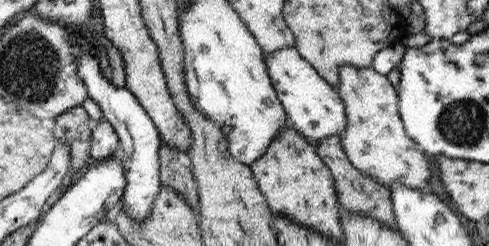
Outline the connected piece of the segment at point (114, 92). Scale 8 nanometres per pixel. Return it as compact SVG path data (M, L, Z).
M80 47L77 52L77 59L80 60L80 75L88 87L89 95L101 108L103 117L115 128L118 135L120 160L124 166L126 187L120 199L120 205L125 208L133 220L149 217L151 206L161 190L161 177L159 177L159 148L161 138L157 126L145 112L140 100L127 87L113 87L109 79L103 77L99 61L95 55L91 55L87 49Z

